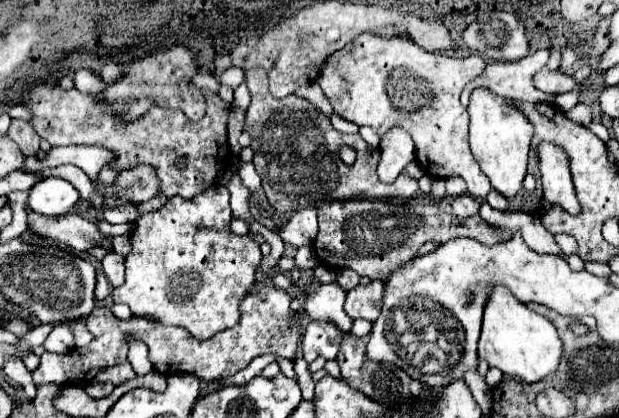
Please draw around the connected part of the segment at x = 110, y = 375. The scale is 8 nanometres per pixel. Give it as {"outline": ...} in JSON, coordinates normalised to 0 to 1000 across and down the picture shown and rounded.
{"outline":[[[200,864],[200,868],[194,868],[194,873],[184,873],[181,883],[171,883],[171,888],[158,892],[158,897],[155,897],[155,911],[162,911],[162,916],[181,911],[184,921],[197,921],[197,916],[216,907],[216,902],[220,902],[220,888],[210,878],[207,864]]]}

